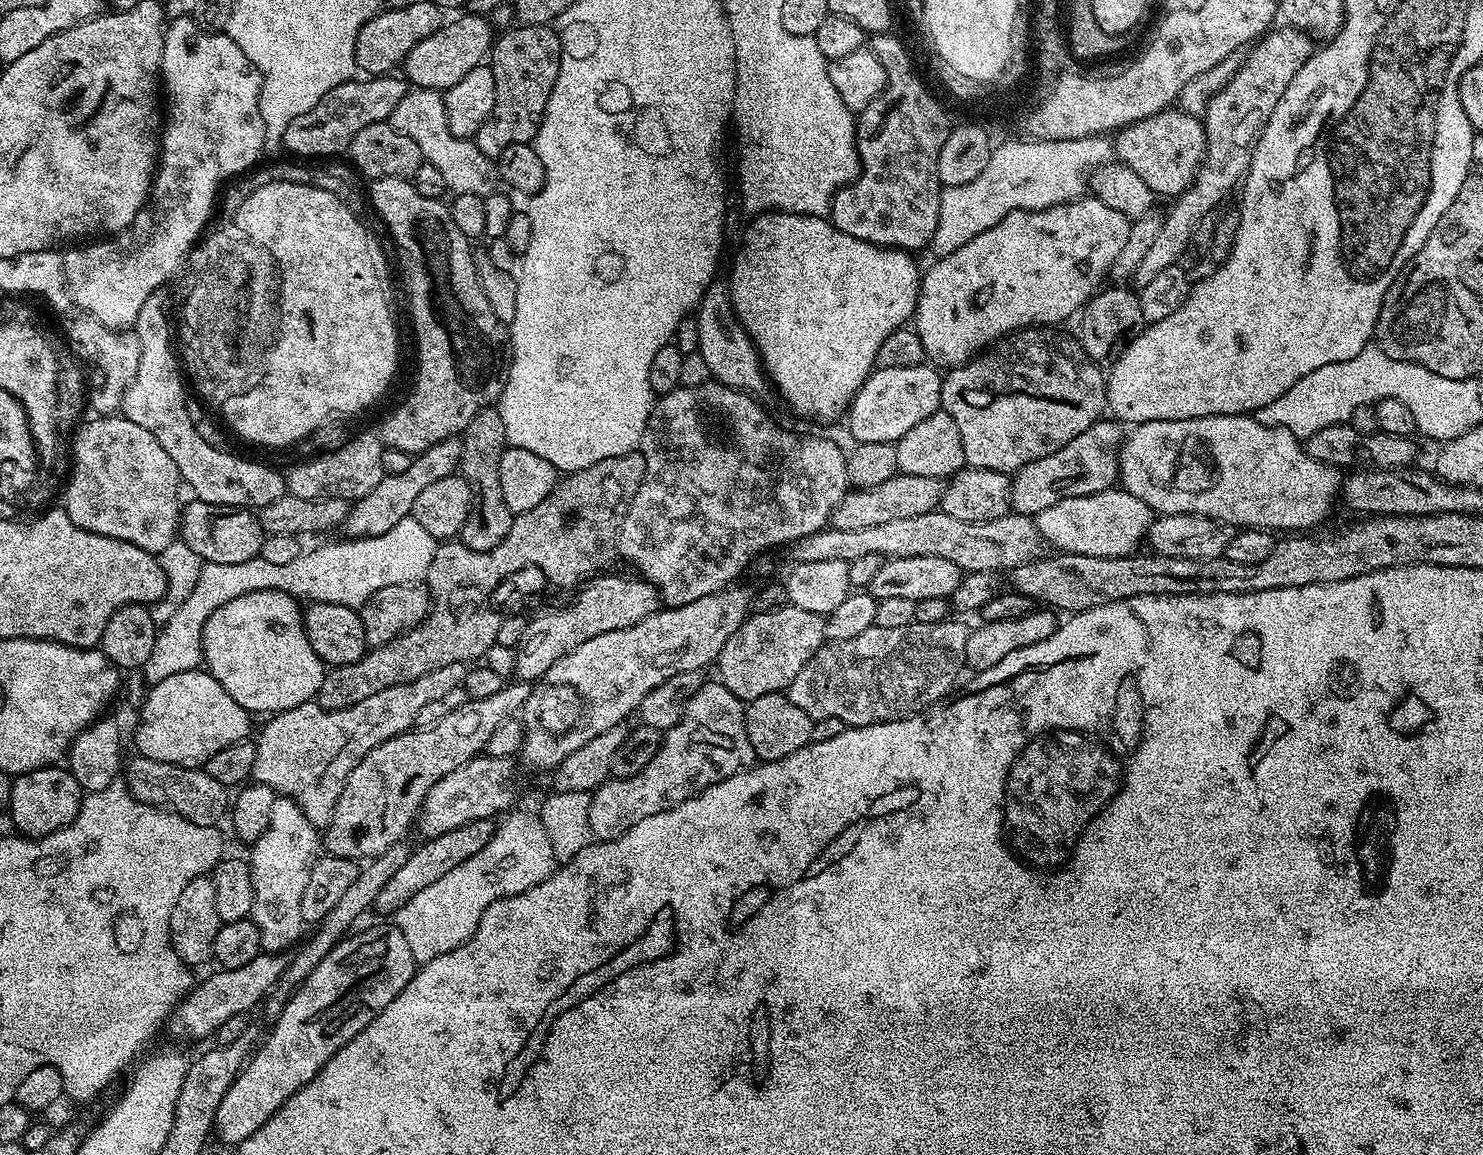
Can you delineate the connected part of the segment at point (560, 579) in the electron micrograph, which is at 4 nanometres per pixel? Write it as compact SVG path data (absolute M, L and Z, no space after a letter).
M633 450L626 454L618 454L614 458L606 458L602 462L598 462L594 466L586 466L577 472L569 472L557 483L553 492L546 494L546 498L542 498L542 502L538 502L538 506L534 506L534 510L526 510L519 513L513 519L510 526L510 534L506 534L506 538L502 538L502 542L498 546L494 546L494 550L489 552L475 552L467 548L465 544L459 542L444 542L439 545L434 554L434 558L428 567L428 575L426 577L426 587L430 597L430 607L428 616L416 628L411 628L408 632L403 632L398 638L394 638L390 642L386 642L382 646L365 651L362 658L358 658L358 662L350 662L349 664L338 664L329 667L324 674L324 681L318 693L318 702L324 708L349 708L358 702L366 702L366 698L374 698L374 694L378 694L378 690L386 690L395 684L405 684L414 678L422 678L422 674L430 674L430 670L438 670L442 666L450 666L451 664L468 664L469 662L479 661L490 650L490 646L496 643L498 638L498 630L502 626L502 622L506 622L508 616L515 616L523 613L523 608L528 608L531 604L536 604L539 600L548 600L551 596L560 596L563 592L571 593L573 590L579 589L585 582L591 581L597 574L603 573L604 568L613 559L617 559L618 553L616 543L618 542L618 534L620 527L624 521L624 515L628 513L630 502L634 498L634 494L638 494L638 486L642 486L644 475L646 474L646 462L644 461L644 453L639 450Z

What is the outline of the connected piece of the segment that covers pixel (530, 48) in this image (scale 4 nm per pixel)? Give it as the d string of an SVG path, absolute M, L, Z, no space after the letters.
M520 24L501 31L495 37L490 67L494 74L496 105L474 137L482 154L495 158L506 150L506 146L535 141L550 90L554 90L558 78L561 55L557 29L547 24Z

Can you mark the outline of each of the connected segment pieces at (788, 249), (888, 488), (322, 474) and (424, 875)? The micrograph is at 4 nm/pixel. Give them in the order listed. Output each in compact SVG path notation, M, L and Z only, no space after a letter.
M762 212L751 217L748 229L744 232L744 241L732 260L732 273L726 279L726 291L732 302L732 311L740 325L748 331L748 337L756 343L756 351L760 354L760 363L767 379L780 391L780 396L800 416L813 416L816 420L836 420L845 415L852 396L866 382L866 378L876 368L878 346L894 330L905 327L916 315L916 303L920 293L922 268L915 264L913 257L902 248L880 248L877 244L862 242L862 238L854 238L832 224L831 219L822 216L803 216L793 212Z
M899 471L894 478L882 482L882 486L858 488L847 492L842 498L842 502L838 502L838 506L832 511L831 527L838 530L863 530L863 528L869 526L879 526L902 518L918 518L918 514L937 511L940 507L940 499L944 493L944 485L945 481L938 478L918 478L914 474L906 474Z
M364 432L361 436L353 438L349 444L344 444L341 448L336 448L333 452L328 452L325 456L316 456L313 460L304 460L301 464L296 464L286 472L286 492L287 495L298 498L342 498L349 502L357 501L385 476L382 470L382 454L385 447L380 443L379 435Z
M492 818L471 820L454 830L446 830L446 834L438 834L438 838L430 838L420 842L420 845L416 844L403 867L400 867L399 871L391 876L390 882L379 891L374 905L375 911L394 914L402 906L406 906L406 902L410 902L410 898L414 898L418 890L426 890L426 886L438 882L438 878L444 877L449 870L454 870L454 866L462 866L466 858L474 858L474 854L478 854L478 850L482 850L486 842L490 842L497 827L497 821Z

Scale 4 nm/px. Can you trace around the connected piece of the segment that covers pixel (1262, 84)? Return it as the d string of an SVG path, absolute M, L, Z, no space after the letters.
M1291 26L1273 27L1264 32L1247 49L1248 57L1233 71L1232 77L1208 99L1208 107L1202 113L1204 133L1206 134L1206 154L1196 171L1196 177L1183 194L1171 201L1172 209L1163 213L1160 221L1158 238L1150 250L1138 262L1130 280L1137 289L1153 281L1162 270L1172 265L1179 265L1182 254L1198 230L1198 222L1206 214L1216 212L1220 203L1232 192L1232 187L1239 185L1248 171L1258 138L1278 106L1278 98L1286 94L1286 86L1302 70L1302 66L1313 54L1314 40L1307 32L1301 32Z

